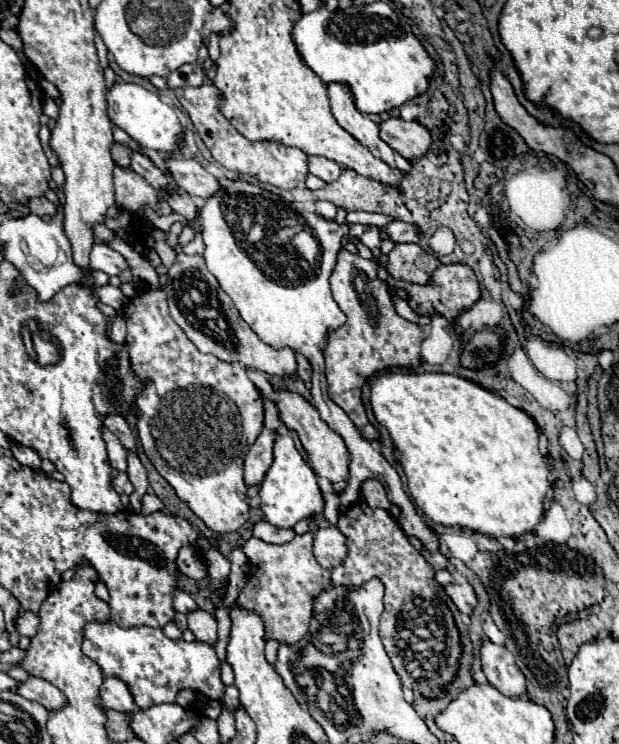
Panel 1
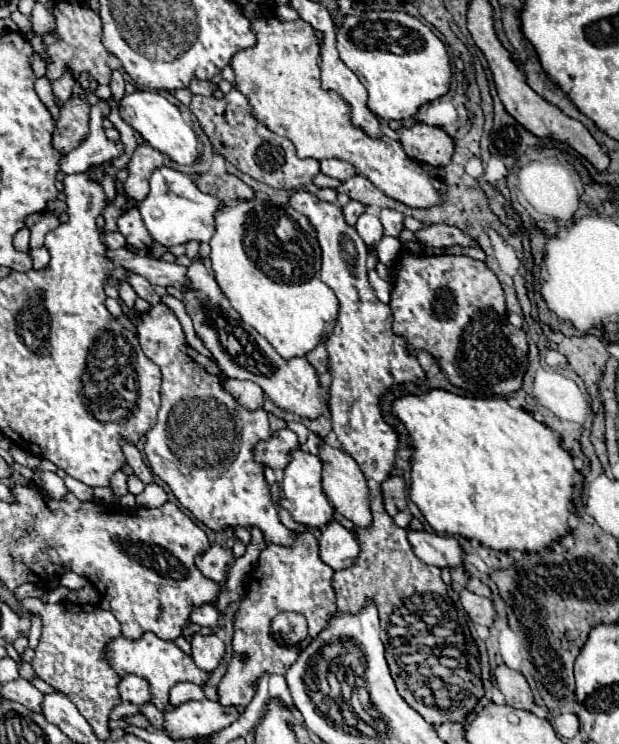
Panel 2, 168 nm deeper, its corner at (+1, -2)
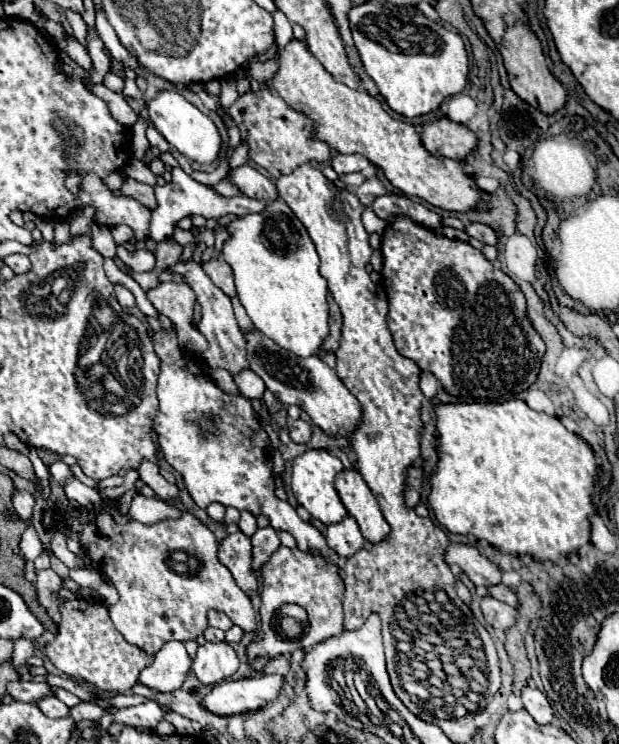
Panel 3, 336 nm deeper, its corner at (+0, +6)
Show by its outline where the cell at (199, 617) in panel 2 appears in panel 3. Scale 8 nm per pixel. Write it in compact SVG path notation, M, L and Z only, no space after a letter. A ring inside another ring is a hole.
M211 611L209 613L209 625L211 627L217 627L221 631L227 631L233 627L233 621L225 615L225 613L219 613L219 611Z

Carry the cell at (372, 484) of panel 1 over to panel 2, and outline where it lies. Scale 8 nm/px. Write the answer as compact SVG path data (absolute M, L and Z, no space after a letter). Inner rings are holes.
M390 475L382 485L384 507L388 515L396 515L398 511L406 509L406 495L404 495L404 479L398 475Z

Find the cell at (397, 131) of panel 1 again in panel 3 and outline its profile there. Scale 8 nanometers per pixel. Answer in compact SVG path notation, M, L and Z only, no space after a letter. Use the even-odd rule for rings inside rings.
M447 117L423 125L421 137L429 153L457 161L463 161L469 153L477 149L477 135L469 131L465 125L455 123Z

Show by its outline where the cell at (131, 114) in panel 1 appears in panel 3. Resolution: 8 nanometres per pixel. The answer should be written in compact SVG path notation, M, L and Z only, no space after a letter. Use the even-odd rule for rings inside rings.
M161 91L159 97L145 103L145 113L147 119L155 125L155 129L169 141L169 145L175 147L185 157L189 157L191 161L211 165L219 157L221 135L215 123L205 113L201 113L195 105L191 105L183 95L175 91Z

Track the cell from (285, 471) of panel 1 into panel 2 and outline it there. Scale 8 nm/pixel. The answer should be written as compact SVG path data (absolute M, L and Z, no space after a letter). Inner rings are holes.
M292 449L290 451L290 463L284 467L284 477L282 477L282 491L284 499L280 499L280 507L290 511L292 519L296 523L302 523L306 527L322 527L332 521L334 507L330 505L328 497L324 495L320 487L320 473L322 473L322 463L316 455L302 451L302 449Z

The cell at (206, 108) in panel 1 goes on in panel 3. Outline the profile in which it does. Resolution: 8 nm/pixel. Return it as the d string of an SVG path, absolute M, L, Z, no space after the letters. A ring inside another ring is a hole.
M261 89L259 93L247 91L229 109L217 107L217 113L227 113L235 119L237 127L241 129L241 137L249 145L249 161L263 169L291 173L303 165L303 161L325 163L331 159L331 147L325 141L313 137L313 121L305 113L291 109L281 97L271 95L269 89Z

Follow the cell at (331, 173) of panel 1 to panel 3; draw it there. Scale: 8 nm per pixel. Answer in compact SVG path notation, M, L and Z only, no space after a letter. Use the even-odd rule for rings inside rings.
M353 153L353 155L335 155L331 159L331 165L333 169L339 173L339 175L345 175L345 173L355 173L355 171L363 171L363 157Z

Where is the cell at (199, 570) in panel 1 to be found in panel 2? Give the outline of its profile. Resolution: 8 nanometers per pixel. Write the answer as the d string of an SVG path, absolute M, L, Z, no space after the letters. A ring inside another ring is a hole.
M210 545L204 553L200 553L196 557L196 567L200 569L200 573L216 583L224 583L226 581L226 565L234 559L232 551L222 549L220 545Z

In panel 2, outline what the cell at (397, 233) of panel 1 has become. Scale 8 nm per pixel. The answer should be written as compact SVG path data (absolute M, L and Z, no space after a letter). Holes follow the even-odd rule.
M428 225L418 229L416 241L422 247L450 247L450 245L476 245L474 239L470 239L464 231L450 225Z

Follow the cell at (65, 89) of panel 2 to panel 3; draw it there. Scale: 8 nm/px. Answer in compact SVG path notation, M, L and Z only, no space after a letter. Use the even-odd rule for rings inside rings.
M69 35L65 41L57 43L57 47L63 47L63 51L65 51L71 59L75 59L83 69L93 69L93 61L91 61L87 49L85 49L75 37Z

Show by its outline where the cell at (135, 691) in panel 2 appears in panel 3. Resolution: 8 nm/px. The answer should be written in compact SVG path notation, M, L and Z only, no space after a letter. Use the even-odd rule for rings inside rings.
M169 641L153 657L151 667L143 669L139 681L151 689L171 693L181 687L191 669L191 657L183 641Z

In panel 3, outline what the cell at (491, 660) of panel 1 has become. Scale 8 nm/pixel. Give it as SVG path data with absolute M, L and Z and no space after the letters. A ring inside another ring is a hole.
M527 685L521 691L521 699L525 703L525 709L529 711L529 715L539 723L539 725L551 725L555 721L553 709L549 705L549 699L533 685Z

